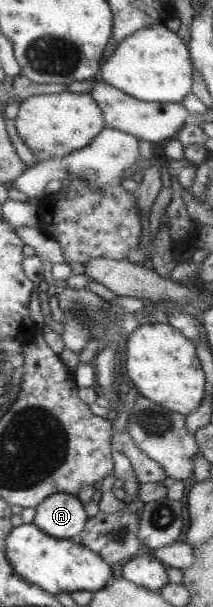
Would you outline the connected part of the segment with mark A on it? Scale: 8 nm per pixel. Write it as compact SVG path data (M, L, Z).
M53 493L34 507L32 524L57 539L70 540L84 527L87 516L83 504L73 494Z

